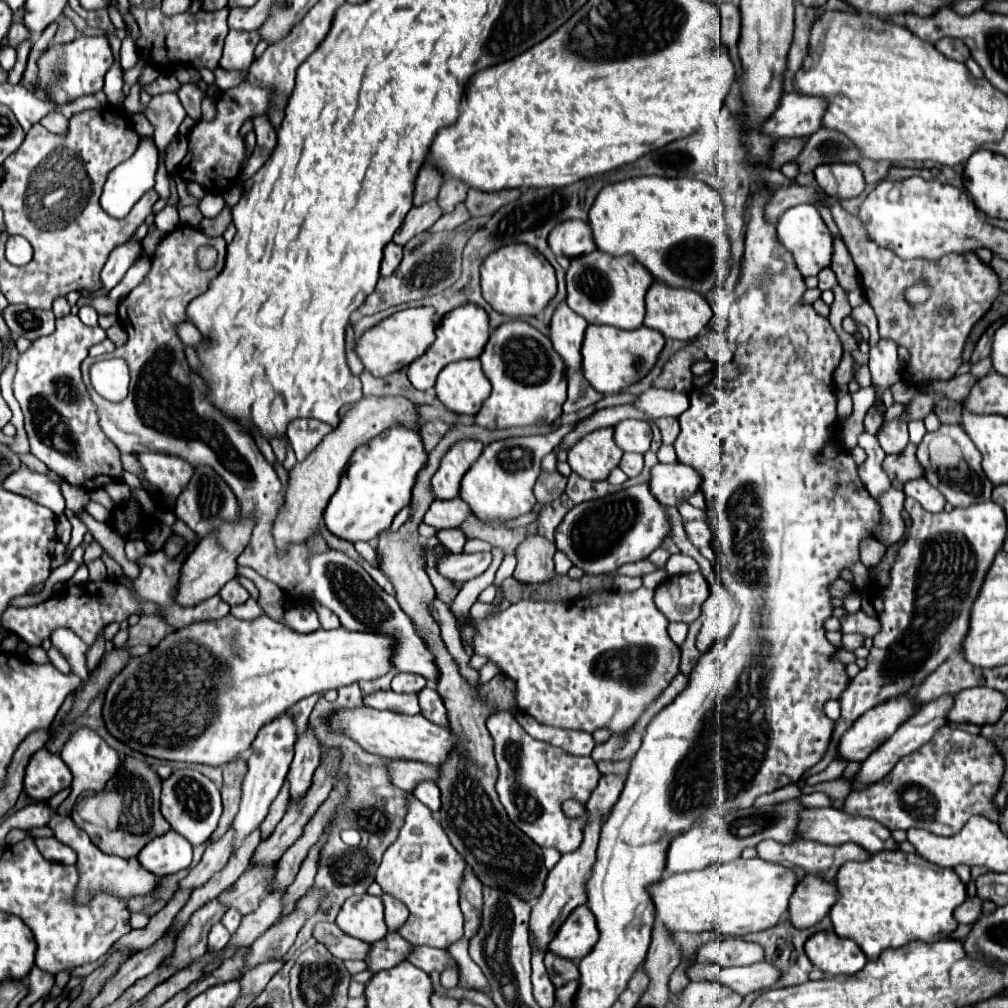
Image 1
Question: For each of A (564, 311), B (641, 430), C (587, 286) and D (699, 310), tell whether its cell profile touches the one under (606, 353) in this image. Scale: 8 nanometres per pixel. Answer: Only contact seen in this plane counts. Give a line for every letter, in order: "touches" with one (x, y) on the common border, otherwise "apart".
A: touches (581, 347)
B: apart
C: touches (615, 326)
D: touches (655, 330)

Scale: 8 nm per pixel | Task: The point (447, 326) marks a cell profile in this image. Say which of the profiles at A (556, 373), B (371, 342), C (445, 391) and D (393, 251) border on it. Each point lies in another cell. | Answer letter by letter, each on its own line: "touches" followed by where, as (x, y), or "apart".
A: touches (485, 343)
B: touches (427, 347)
C: touches (449, 364)
D: apart

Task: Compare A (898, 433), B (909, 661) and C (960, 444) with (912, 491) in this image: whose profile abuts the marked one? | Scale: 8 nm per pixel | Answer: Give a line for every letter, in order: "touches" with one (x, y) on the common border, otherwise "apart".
A: apart
B: touches (922, 506)
C: touches (935, 488)

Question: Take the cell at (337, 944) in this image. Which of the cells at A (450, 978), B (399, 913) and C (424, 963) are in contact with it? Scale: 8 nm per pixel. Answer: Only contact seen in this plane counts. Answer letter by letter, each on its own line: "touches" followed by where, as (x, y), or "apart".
A: apart
B: apart
C: apart

